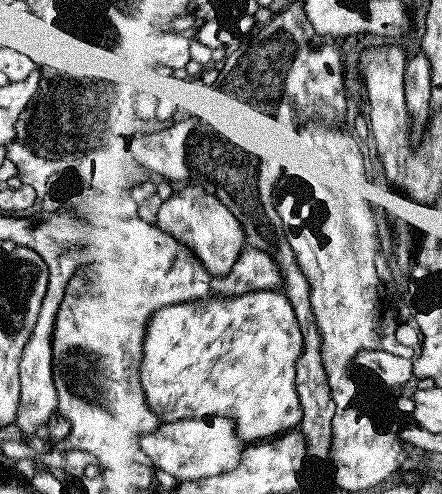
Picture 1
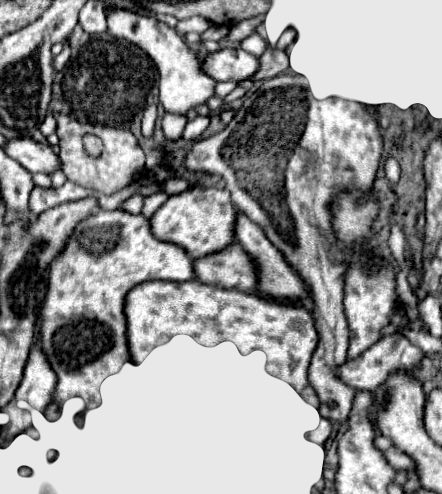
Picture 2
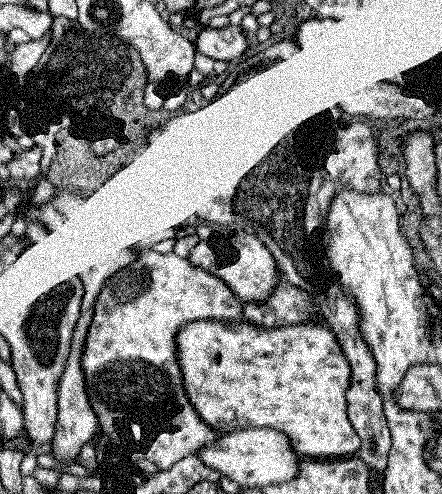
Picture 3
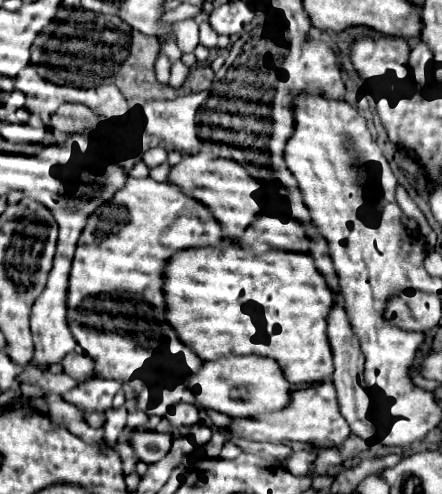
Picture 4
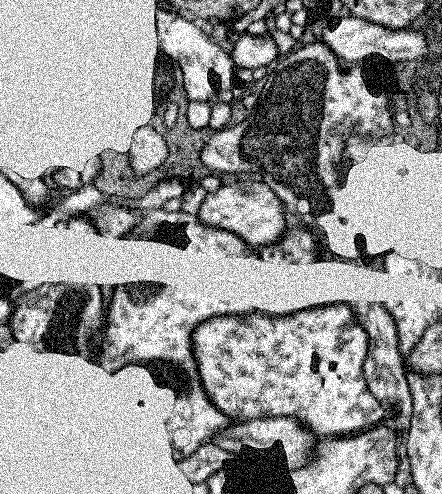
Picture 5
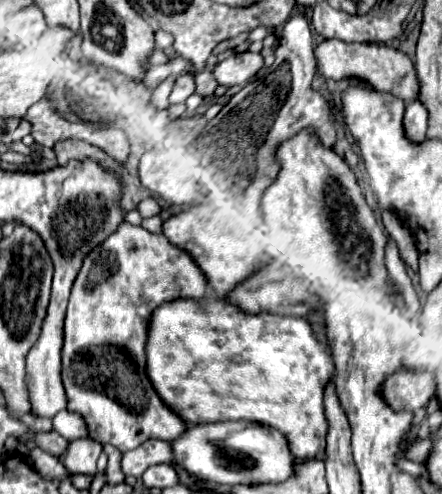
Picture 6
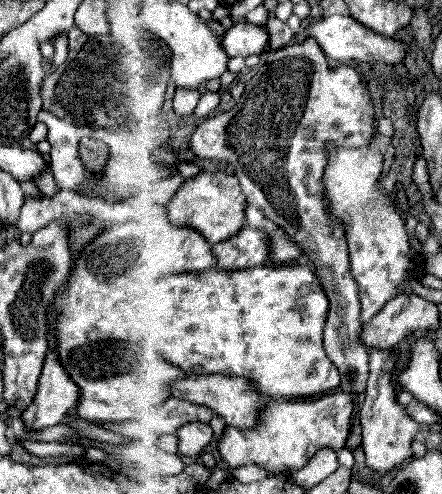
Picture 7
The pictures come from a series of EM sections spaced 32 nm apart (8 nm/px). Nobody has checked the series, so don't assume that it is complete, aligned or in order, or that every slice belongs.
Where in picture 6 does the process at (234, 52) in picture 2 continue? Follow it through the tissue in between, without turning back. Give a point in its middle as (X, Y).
(237, 70)

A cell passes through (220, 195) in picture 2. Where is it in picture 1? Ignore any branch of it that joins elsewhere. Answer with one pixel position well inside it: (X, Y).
(213, 232)

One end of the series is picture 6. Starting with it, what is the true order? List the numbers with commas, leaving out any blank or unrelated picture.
6, 4, 1, 3, 5, 7, 2

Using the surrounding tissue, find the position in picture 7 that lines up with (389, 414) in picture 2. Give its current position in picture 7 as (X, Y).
(404, 370)

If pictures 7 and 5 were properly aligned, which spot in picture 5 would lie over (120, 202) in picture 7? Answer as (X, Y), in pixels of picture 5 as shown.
(139, 194)

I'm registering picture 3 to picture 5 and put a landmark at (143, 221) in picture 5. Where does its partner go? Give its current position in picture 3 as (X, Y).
(128, 260)

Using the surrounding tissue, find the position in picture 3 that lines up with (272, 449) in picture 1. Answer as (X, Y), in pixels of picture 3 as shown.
(332, 471)

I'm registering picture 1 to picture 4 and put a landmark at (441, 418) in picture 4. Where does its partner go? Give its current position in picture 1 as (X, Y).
(411, 456)

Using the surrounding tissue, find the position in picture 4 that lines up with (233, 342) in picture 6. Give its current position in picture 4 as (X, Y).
(249, 282)

